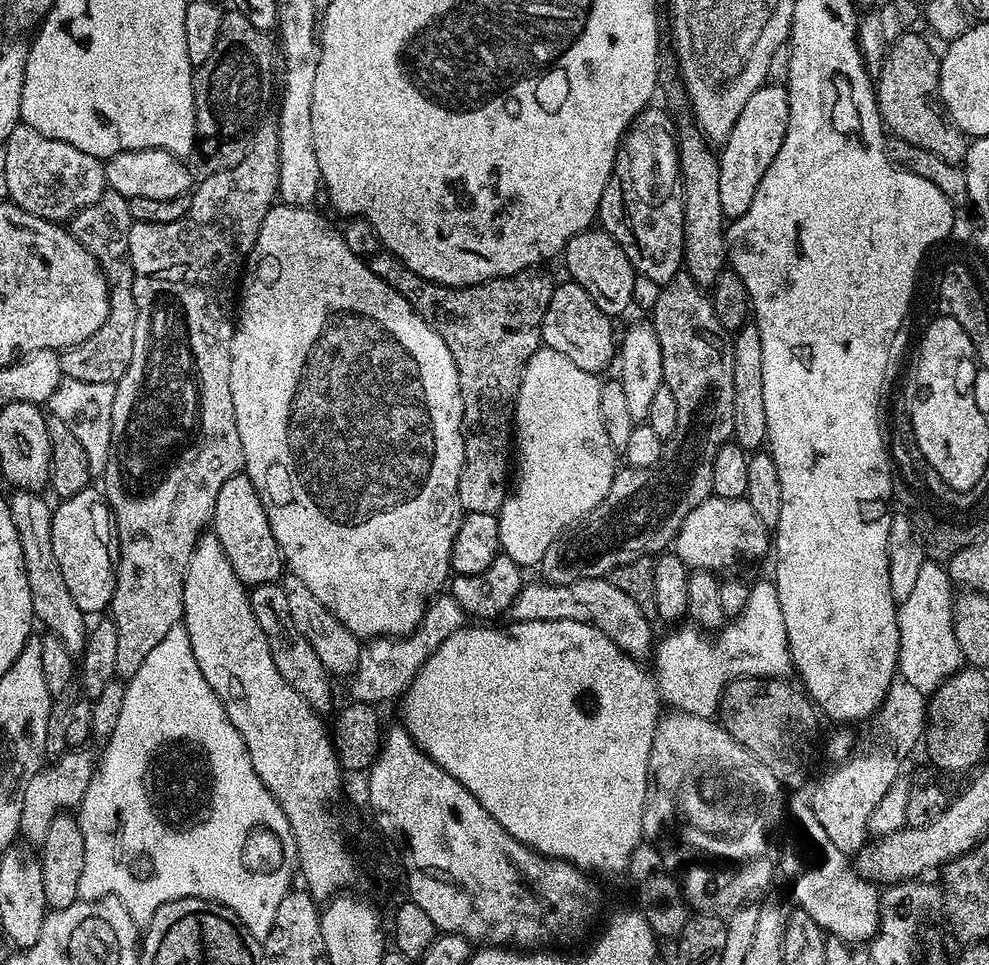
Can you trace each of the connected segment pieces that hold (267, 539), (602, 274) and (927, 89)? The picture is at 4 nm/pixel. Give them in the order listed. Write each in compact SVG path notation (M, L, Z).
M248 475L226 478L222 490L218 490L218 502L214 502L210 528L216 533L218 542L222 542L222 550L230 566L234 566L234 574L238 574L246 586L275 584L285 575L284 557L274 538L274 530L270 530L262 498L258 498L258 490L254 490L254 482L250 482Z
M589 230L580 232L574 238L570 238L570 242L564 248L562 253L562 261L568 267L568 272L575 283L582 286L582 290L586 290L586 294L590 294L590 298L594 298L598 310L602 310L607 316L619 318L627 308L633 307L632 295L634 294L634 282L637 272L633 270L630 258L626 258L626 254L622 250L622 246L618 246L618 242L614 242L614 238L609 232L603 230Z
M905 31L904 35L891 41L884 57L879 75L875 77L876 104L880 107L880 119L884 127L897 140L910 142L910 146L922 146L922 150L930 150L930 154L938 154L938 158L951 164L963 165L964 156L968 152L969 137L965 136L947 115L942 111L938 99L940 94L940 56L918 33Z

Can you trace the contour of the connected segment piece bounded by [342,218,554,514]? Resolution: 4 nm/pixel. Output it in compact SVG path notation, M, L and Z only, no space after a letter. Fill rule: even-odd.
M352 218L343 225L342 231L346 246L354 250L354 254L363 258L368 269L382 282L386 282L398 294L405 296L417 312L438 334L442 334L442 342L450 346L450 354L454 358L454 366L458 366L458 382L464 409L464 465L458 478L458 498L460 507L465 513L496 514L504 504L504 498L510 491L510 461L514 456L514 417L516 399L522 386L522 374L526 362L542 346L540 327L542 318L550 306L554 280L543 276L540 270L517 272L515 276L488 280L485 284L471 284L465 288L447 288L445 284L436 284L432 280L422 278L410 270L393 252L380 243L376 233L366 221Z

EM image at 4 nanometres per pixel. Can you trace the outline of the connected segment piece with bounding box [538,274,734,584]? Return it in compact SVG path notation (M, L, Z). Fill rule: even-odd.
M681 274L674 277L669 284L661 287L658 294L657 304L651 308L650 323L652 329L656 331L656 337L660 343L662 350L662 370L664 371L663 387L668 388L674 394L674 402L678 402L678 426L676 432L668 440L664 441L664 454L660 461L651 464L648 468L633 468L624 466L617 471L612 488L608 492L608 497L596 507L578 524L572 525L568 531L562 533L554 543L546 550L546 554L541 558L538 571L541 572L543 579L549 584L569 584L570 582L578 582L586 578L604 578L607 577L618 566L622 566L626 562L634 562L640 556L649 554L659 554L669 547L679 534L679 528L686 520L686 516L690 514L696 506L708 497L712 496L712 479L714 478L714 470L712 463L714 462L714 454L718 454L718 450L726 443L733 439L732 431L734 430L734 354L732 353L733 337L718 322L718 318L712 309L712 302L709 293L698 282L694 282L694 278L687 274Z

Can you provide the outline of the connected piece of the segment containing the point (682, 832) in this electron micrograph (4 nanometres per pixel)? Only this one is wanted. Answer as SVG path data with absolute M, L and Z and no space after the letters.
M669 711L661 715L656 721L656 733L652 735L652 745L650 746L650 762L648 763L648 775L650 777L650 787L648 790L648 801L642 814L644 823L644 836L660 851L662 862L668 867L669 872L680 881L680 887L684 890L684 899L697 913L717 918L727 918L739 908L743 908L749 903L768 883L772 880L772 875L778 872L778 852L772 849L772 839L776 836L776 827L780 824L780 815L785 815L786 800L780 797L782 786L766 766L750 750L746 750L715 719L706 716L695 716L689 712Z

